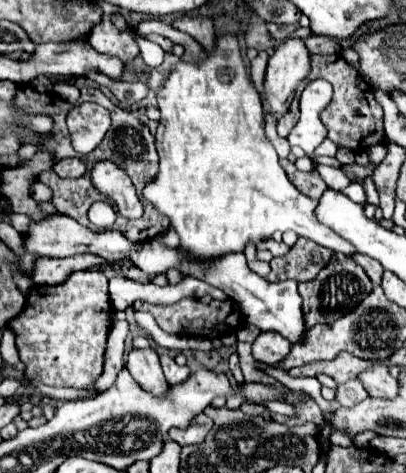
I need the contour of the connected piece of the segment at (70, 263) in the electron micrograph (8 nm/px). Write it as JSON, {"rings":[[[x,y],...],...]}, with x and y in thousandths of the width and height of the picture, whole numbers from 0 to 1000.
{"rings":[[[177,541],[177,545],[99,543],[89,550],[86,575],[79,584],[91,605],[133,605],[153,600],[177,575],[222,571],[236,558],[256,558],[261,550],[232,541]]]}

